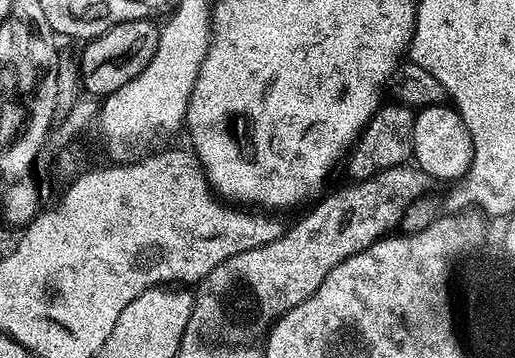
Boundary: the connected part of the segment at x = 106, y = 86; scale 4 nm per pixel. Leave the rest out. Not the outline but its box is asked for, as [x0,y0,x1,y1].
[78,19,160,98]

